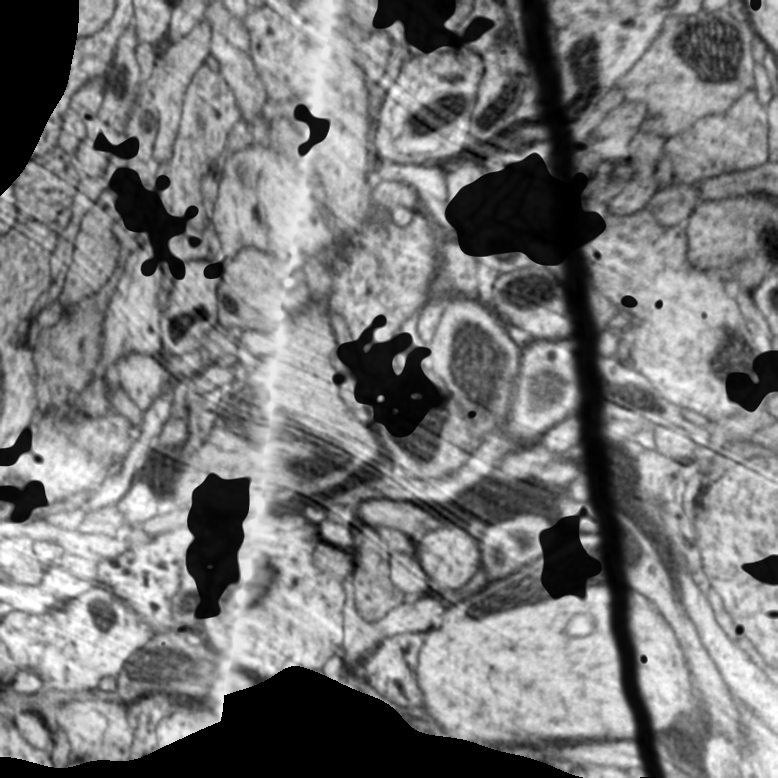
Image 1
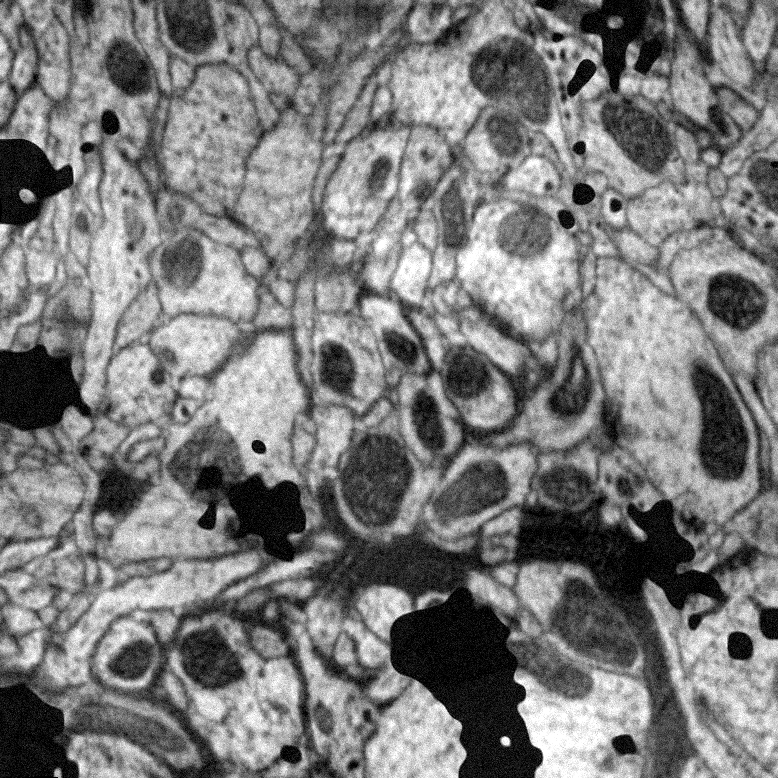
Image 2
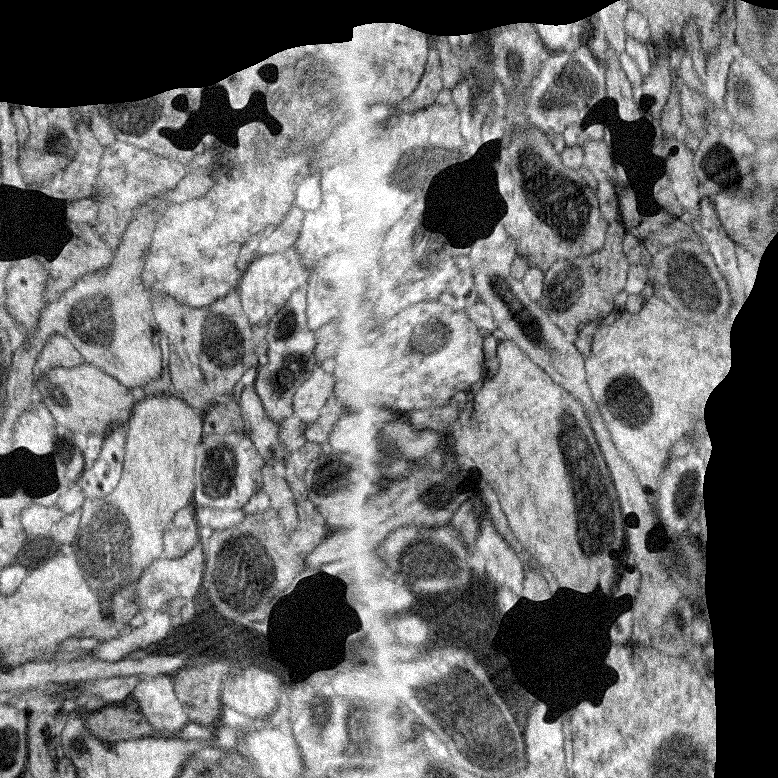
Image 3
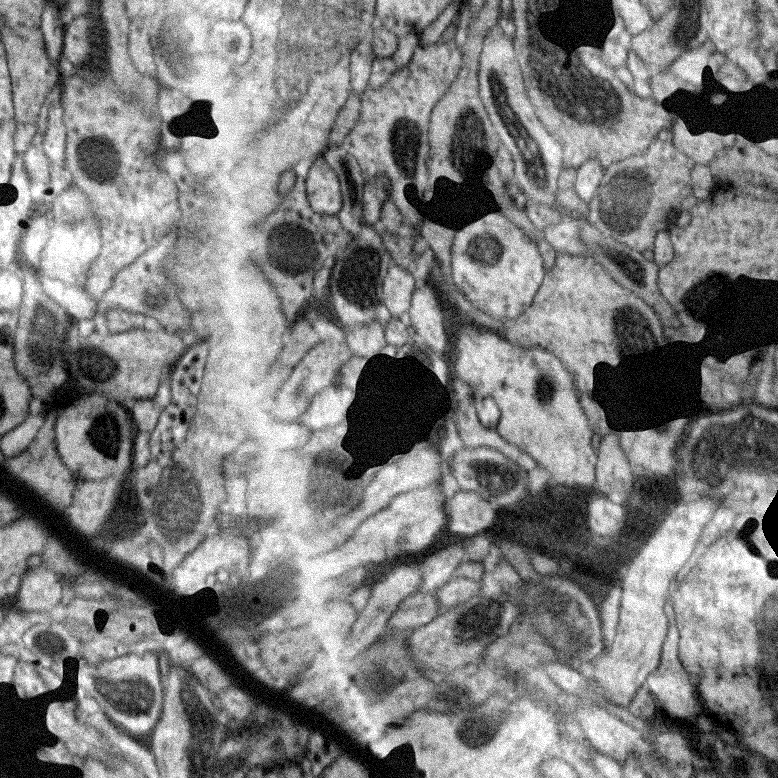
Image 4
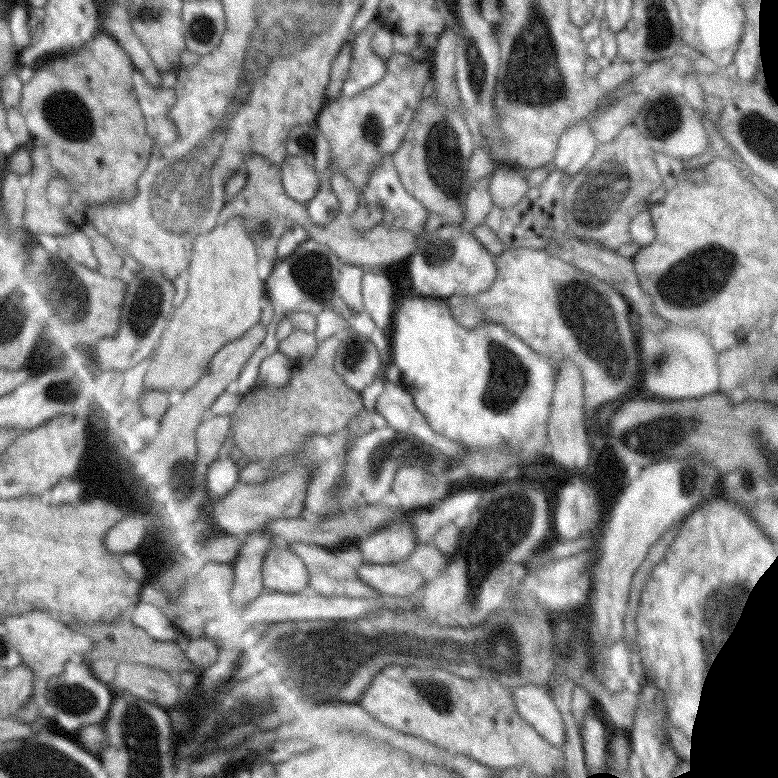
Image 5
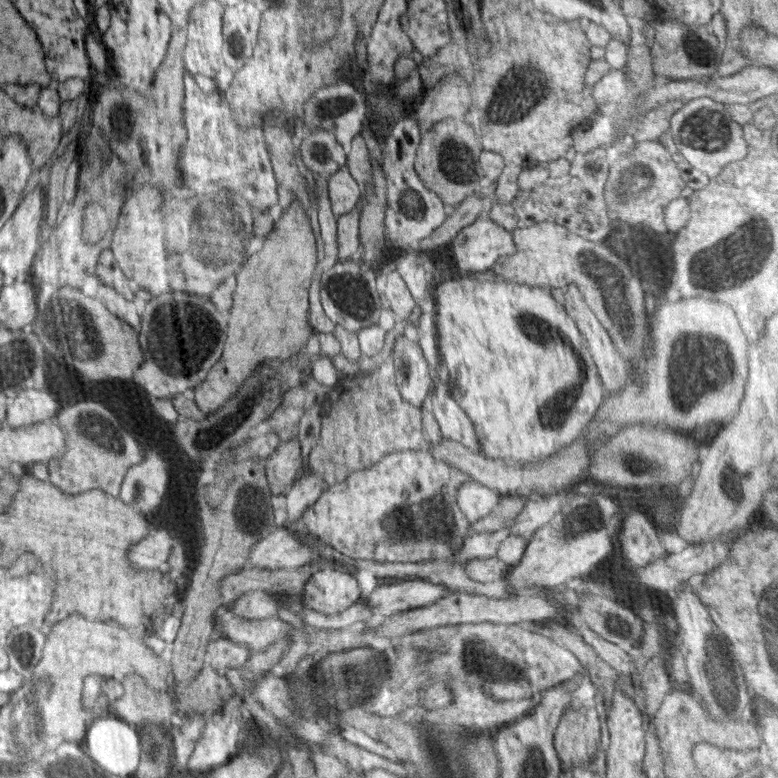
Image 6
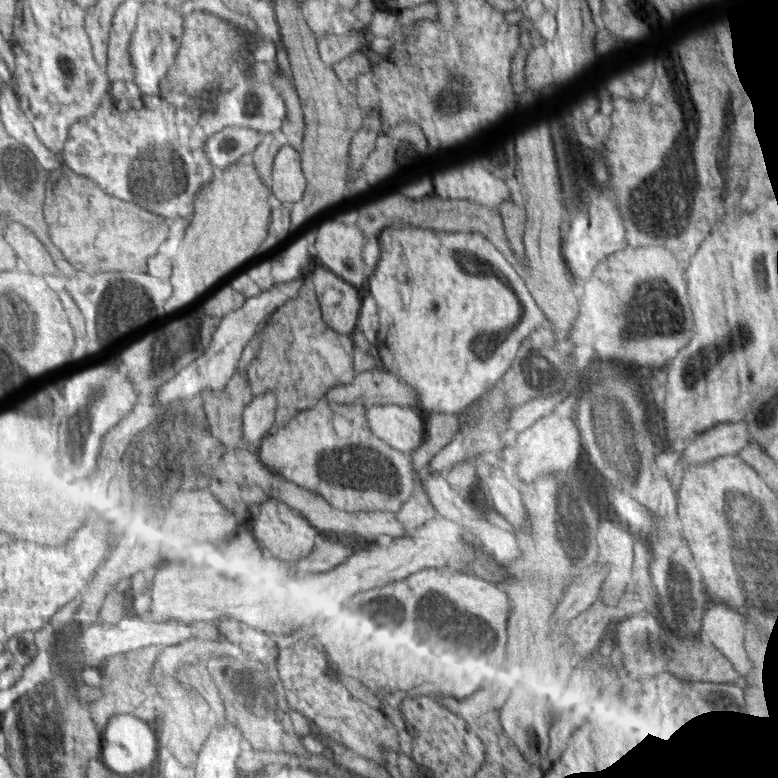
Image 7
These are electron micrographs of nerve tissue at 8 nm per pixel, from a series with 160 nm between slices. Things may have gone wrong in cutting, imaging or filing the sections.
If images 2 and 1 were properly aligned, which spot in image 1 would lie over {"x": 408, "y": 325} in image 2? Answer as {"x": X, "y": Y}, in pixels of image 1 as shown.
{"x": 449, "y": 247}

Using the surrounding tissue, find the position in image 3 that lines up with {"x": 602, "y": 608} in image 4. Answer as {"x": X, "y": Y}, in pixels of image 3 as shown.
{"x": 512, "y": 718}

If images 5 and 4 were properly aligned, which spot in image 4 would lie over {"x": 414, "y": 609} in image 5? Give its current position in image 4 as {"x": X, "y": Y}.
{"x": 444, "y": 624}

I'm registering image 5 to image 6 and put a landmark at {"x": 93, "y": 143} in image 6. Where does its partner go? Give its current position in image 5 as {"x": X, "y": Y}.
{"x": 40, "y": 132}

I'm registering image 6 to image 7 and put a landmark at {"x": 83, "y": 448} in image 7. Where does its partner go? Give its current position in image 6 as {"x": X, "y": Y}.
{"x": 147, "y": 482}

